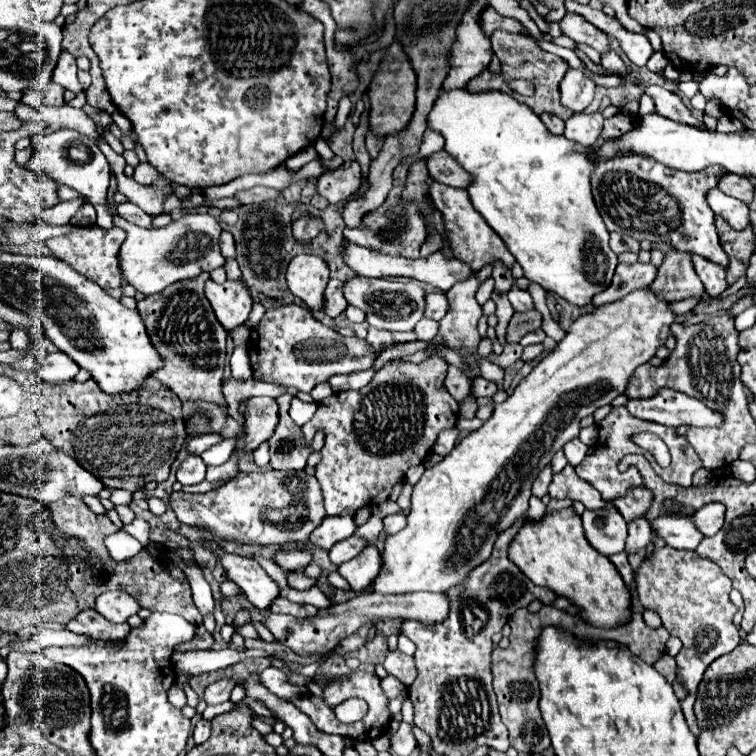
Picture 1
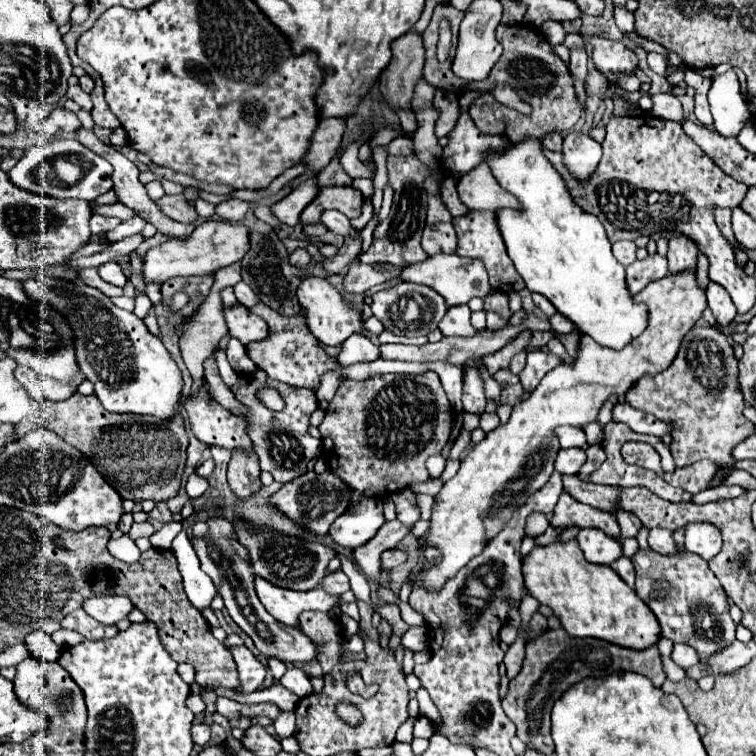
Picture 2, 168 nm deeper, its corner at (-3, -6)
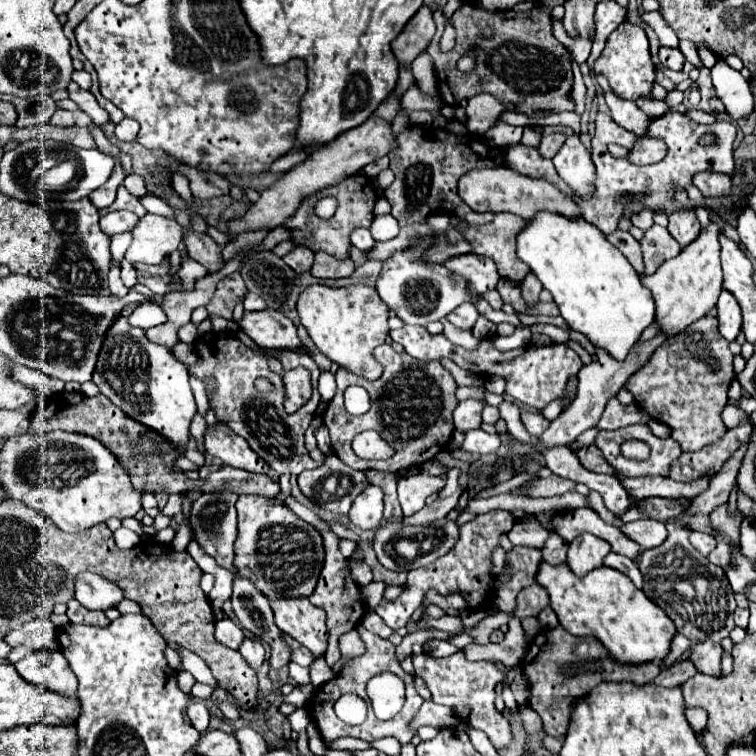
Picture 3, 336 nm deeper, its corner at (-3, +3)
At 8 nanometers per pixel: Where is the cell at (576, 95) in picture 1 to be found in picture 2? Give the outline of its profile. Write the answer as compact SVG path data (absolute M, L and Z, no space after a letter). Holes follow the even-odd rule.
M573 47L571 49L569 71L571 71L573 77L585 81L585 77L587 77L587 53L585 53L585 47Z

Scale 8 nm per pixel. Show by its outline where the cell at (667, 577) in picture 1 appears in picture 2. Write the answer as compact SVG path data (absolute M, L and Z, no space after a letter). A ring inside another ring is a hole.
M683 527L673 531L673 539L679 547L679 551L673 555L659 555L651 549L639 549L631 557L637 573L635 591L657 615L663 637L669 637L673 643L691 645L699 653L701 663L705 663L711 653L735 641L737 625L729 615L727 595L715 573L709 569L708 562L685 549Z

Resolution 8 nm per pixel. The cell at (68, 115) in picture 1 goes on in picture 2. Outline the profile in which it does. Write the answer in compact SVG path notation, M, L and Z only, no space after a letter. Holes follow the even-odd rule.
M79 129L77 131L77 135L79 135L79 141L85 145L85 147L89 147L91 151L95 151L99 157L103 157L103 159L107 159L111 165L113 165L113 169L115 169L115 173L113 173L113 183L115 183L115 193L117 193L117 199L119 199L119 203L123 203L123 205L127 205L129 209L133 209L133 211L137 211L147 223L151 223L159 233L163 233L163 235L167 235L167 237L175 237L175 239L187 239L187 235L191 235L193 233L193 225L183 225L183 223L177 223L177 221L173 221L173 219L169 219L167 215L163 215L163 211L155 205L155 201L153 199L149 199L149 195L147 195L147 191L145 191L145 185L139 181L139 169L125 157L125 155L121 155L115 147L109 147L109 145L105 145L105 143L101 143L97 137L95 137L95 133L93 131L87 131L87 129Z

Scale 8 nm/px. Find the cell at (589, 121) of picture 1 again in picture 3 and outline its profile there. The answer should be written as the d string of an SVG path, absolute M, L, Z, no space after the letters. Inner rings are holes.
M577 134L567 136L561 150L555 154L553 164L557 168L557 174L567 182L577 198L593 198L595 164L591 160L591 152L583 146Z

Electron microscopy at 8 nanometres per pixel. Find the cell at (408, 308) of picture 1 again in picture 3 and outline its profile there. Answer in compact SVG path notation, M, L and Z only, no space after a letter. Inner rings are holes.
M433 238L419 240L415 248L393 254L387 262L383 262L383 270L377 280L377 292L381 300L405 324L427 326L429 322L445 318L459 304L475 300L473 294L467 294L467 282L463 282L459 276L447 272L447 268L443 268L441 264L427 264L425 260L421 260L423 250L431 244L433 244Z

